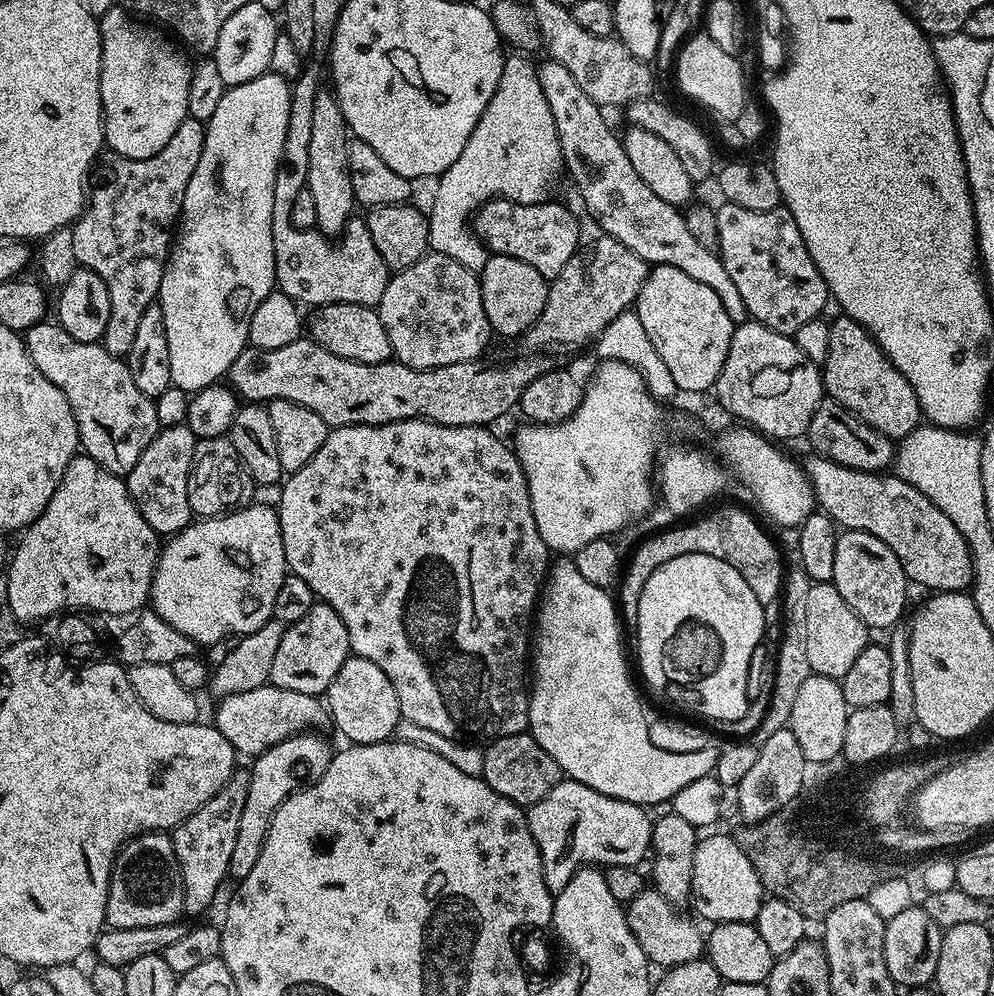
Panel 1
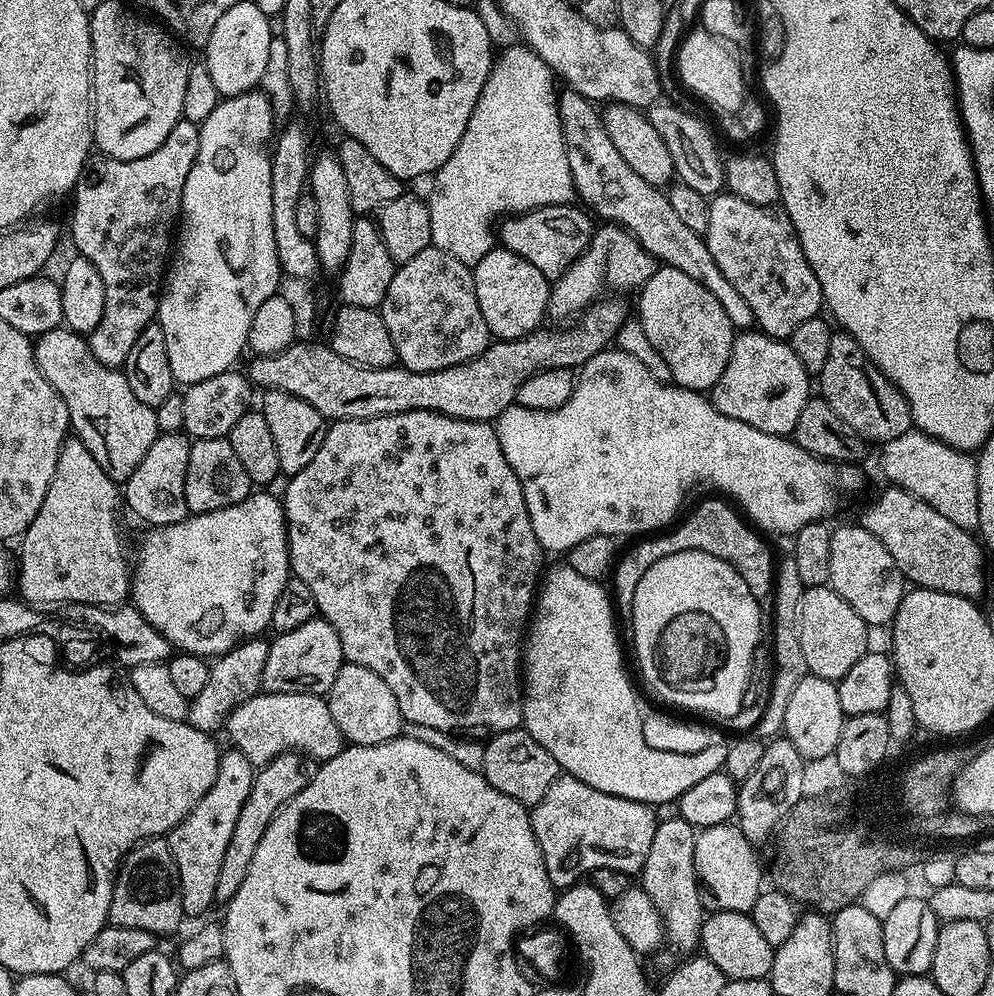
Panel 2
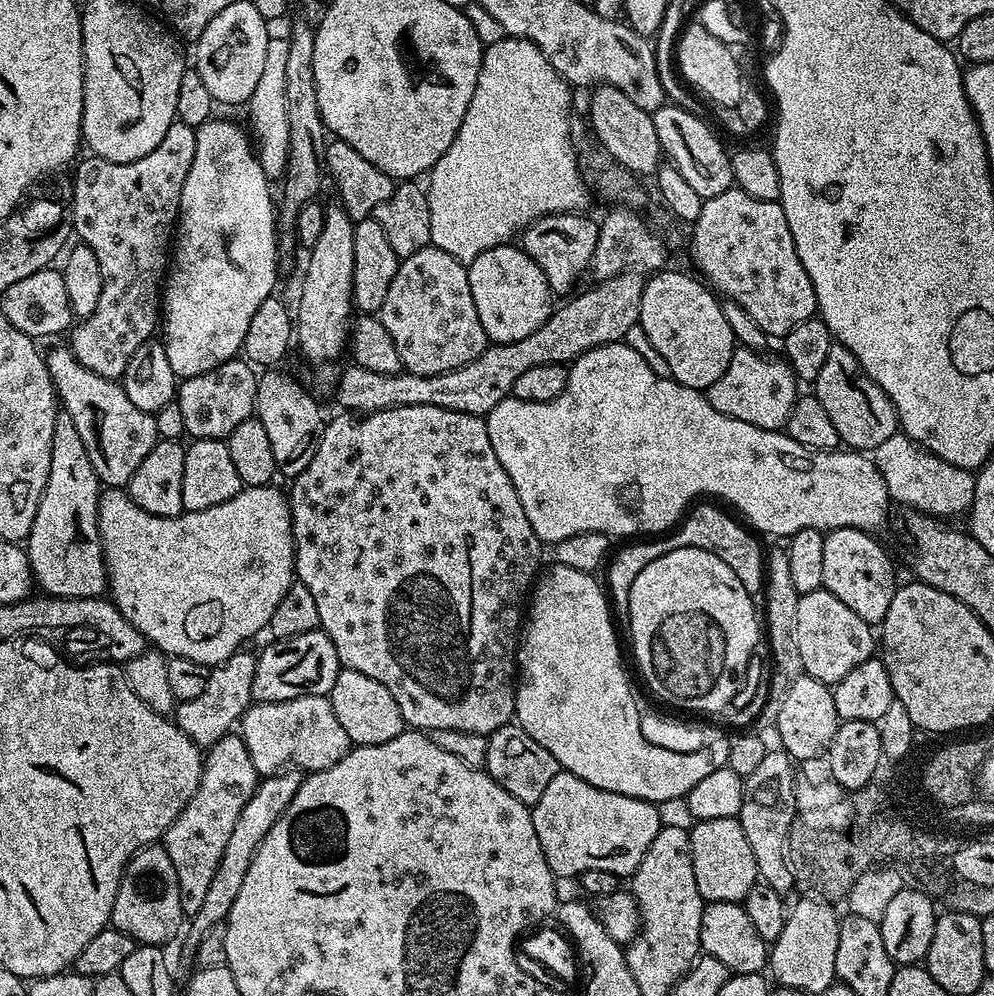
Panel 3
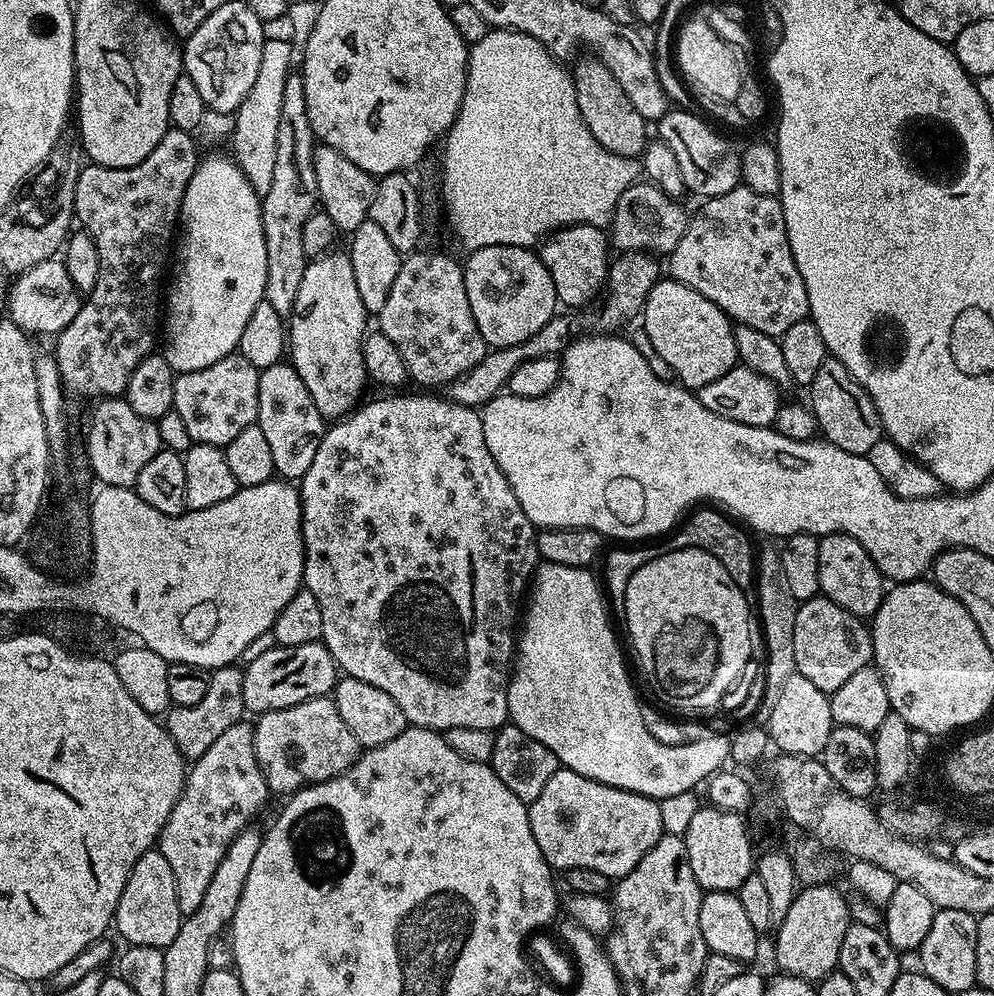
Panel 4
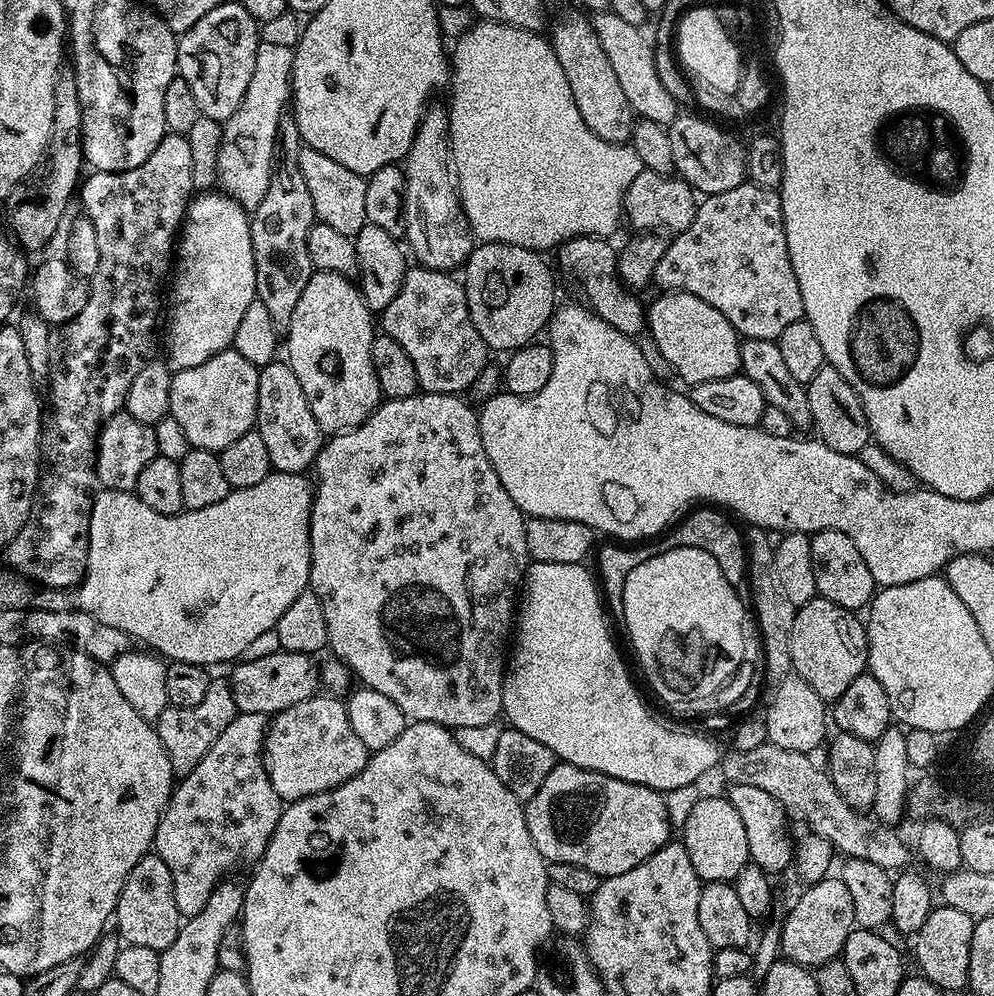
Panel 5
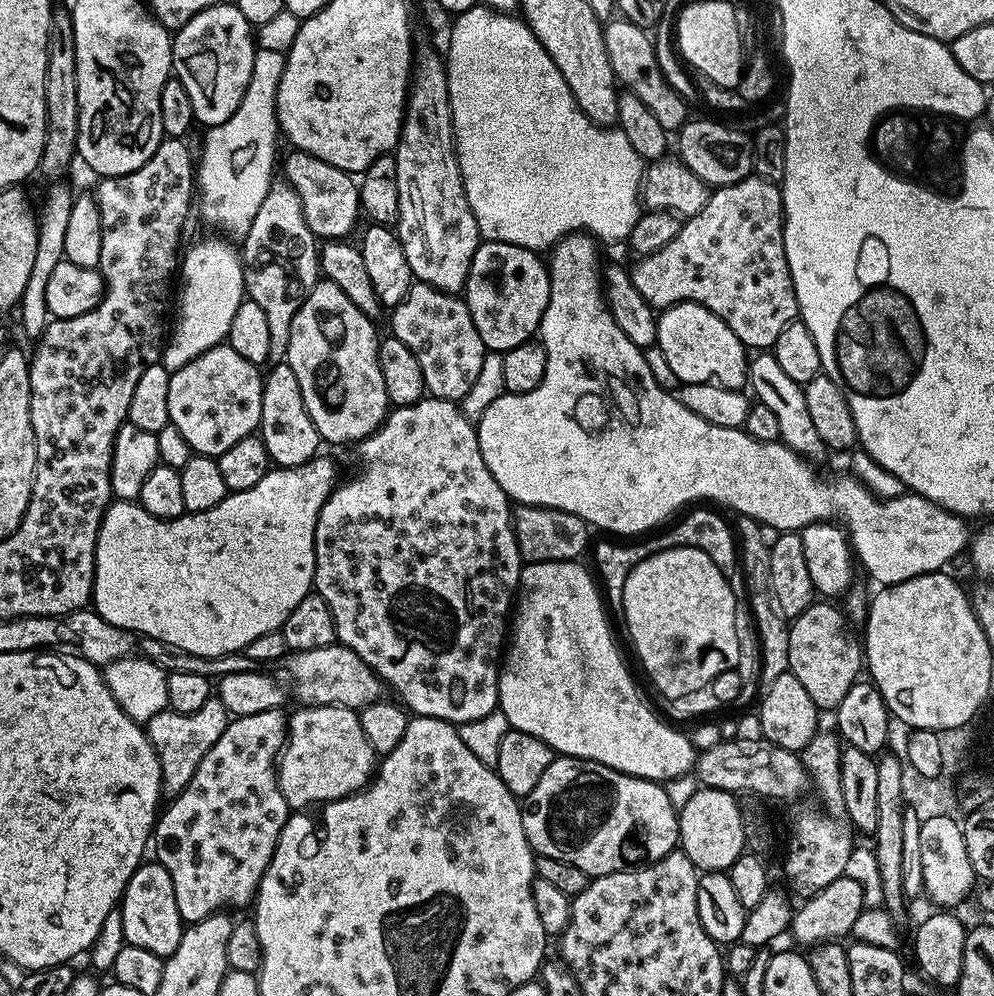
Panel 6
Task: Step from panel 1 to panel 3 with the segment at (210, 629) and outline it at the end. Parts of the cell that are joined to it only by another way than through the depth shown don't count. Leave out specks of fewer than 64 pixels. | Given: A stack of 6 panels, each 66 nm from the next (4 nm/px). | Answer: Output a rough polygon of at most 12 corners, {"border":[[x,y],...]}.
{"border":[[241,487],[159,516],[100,493],[110,599],[221,664],[296,570],[292,505]]}

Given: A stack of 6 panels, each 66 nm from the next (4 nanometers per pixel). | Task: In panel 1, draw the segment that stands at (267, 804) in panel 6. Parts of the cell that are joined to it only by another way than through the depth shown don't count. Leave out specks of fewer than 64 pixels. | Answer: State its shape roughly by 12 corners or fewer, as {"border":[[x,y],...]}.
{"border":[[248,772],[171,833],[184,911],[206,911],[229,879]]}

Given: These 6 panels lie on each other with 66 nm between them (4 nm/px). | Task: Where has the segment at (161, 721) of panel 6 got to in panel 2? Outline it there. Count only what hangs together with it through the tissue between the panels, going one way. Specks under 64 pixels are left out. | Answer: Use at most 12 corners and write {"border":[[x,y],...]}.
{"border":[[245,638],[210,664],[187,723],[209,734],[262,691],[269,641]]}

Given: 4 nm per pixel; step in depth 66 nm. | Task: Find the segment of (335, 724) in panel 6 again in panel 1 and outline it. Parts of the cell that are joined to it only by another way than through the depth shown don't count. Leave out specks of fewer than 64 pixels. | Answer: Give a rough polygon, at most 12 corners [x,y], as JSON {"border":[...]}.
{"border":[[271,682],[219,701],[214,726],[255,758],[315,724],[317,697]]}

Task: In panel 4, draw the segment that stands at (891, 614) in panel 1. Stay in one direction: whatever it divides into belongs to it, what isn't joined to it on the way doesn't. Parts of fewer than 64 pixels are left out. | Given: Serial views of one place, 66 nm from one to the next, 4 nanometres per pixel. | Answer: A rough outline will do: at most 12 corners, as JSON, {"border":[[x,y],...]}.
{"border":[[853,536],[819,537],[818,582],[861,618],[884,601],[885,573]]}

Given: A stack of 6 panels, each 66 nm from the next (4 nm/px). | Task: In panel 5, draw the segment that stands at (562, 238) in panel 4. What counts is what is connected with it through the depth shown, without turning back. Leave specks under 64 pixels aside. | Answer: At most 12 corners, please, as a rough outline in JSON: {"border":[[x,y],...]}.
{"border":[[599,236],[560,245],[560,263],[596,315],[645,331],[646,308],[620,283],[617,249]]}

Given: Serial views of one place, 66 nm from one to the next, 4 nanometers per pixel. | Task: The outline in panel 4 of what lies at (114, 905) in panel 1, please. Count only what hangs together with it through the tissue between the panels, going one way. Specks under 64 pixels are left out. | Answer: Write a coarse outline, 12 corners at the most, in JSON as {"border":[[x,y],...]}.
{"border":[[158,850],[126,878],[115,931],[165,949],[181,919],[174,870]]}

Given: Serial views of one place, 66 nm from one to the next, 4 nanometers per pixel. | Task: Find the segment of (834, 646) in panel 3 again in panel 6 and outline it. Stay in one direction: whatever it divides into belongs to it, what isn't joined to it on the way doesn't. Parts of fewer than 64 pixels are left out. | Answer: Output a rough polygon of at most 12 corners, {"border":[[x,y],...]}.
{"border":[[832,602],[789,623],[788,671],[817,710],[862,676],[862,644]]}

